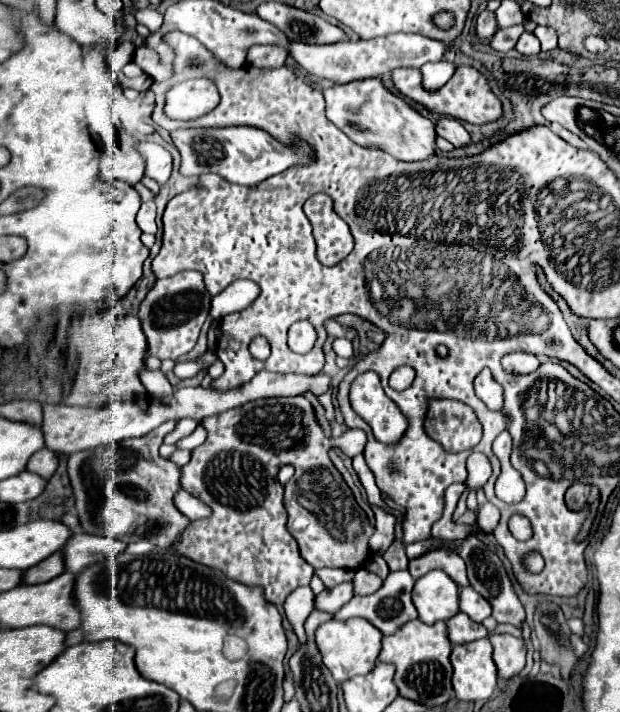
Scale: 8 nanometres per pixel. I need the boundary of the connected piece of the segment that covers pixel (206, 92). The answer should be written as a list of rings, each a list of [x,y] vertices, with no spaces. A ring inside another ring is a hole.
[[[186,80],[170,88],[164,111],[172,119],[191,120],[212,111],[219,102],[220,96],[212,80]]]

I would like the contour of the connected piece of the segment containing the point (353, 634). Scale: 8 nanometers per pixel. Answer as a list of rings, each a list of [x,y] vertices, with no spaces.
[[[332,618],[324,624],[320,624],[318,630],[316,630],[316,644],[318,644],[318,650],[322,652],[324,664],[332,672],[334,680],[340,682],[340,684],[344,680],[354,678],[354,676],[368,674],[376,666],[378,654],[380,654],[380,648],[382,648],[380,642],[382,642],[382,632],[378,628],[374,628],[364,618],[350,618],[350,620],[344,620],[344,622]]]

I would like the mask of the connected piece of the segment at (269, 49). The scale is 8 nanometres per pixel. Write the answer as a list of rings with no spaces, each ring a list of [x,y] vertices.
[[[252,46],[246,52],[246,64],[280,64],[280,66],[284,66],[286,58],[288,58],[286,48],[278,48],[278,46]]]

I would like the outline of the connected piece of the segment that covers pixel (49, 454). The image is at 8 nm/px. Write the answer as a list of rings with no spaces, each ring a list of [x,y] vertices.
[[[42,448],[30,458],[30,464],[26,470],[40,474],[44,480],[48,480],[56,472],[56,468],[58,468],[58,452],[50,448]]]

